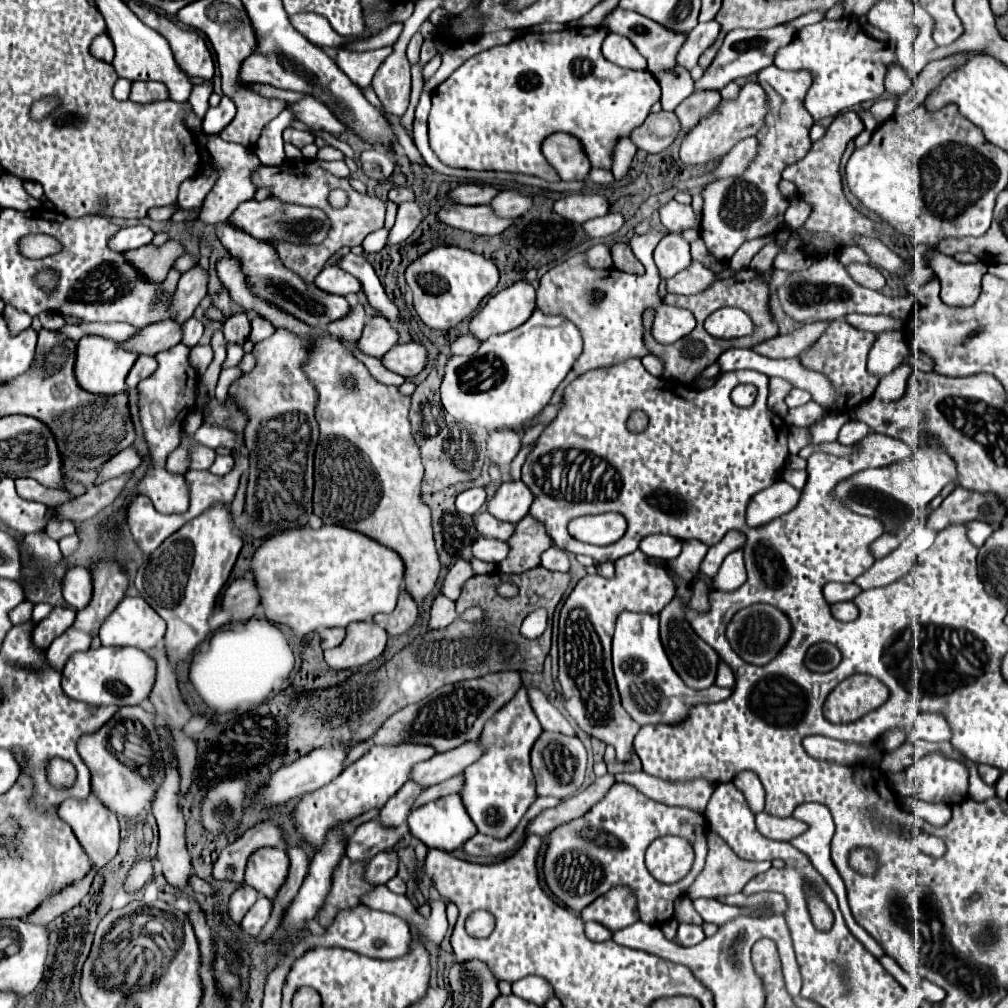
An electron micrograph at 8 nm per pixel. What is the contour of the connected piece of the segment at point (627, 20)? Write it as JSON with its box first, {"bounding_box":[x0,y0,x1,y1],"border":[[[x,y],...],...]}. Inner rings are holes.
{"bounding_box":[602,8,686,74],"border":[[[616,8],[616,10],[602,22],[602,26],[610,28],[610,32],[628,36],[630,42],[638,48],[638,52],[648,60],[648,70],[650,70],[652,74],[668,72],[668,70],[678,68],[676,56],[678,56],[678,50],[682,48],[682,44],[684,44],[684,40],[686,40],[686,34],[684,34],[684,32],[672,32],[672,30],[668,30],[666,26],[656,24],[654,20],[650,20],[650,18],[646,18],[646,16],[638,14],[638,12],[626,12],[626,10],[620,10],[620,8]]]}

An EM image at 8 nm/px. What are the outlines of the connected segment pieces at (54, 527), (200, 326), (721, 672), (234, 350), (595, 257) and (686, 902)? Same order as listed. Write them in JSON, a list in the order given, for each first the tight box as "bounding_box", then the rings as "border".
[{"bounding_box":[46,516,76,540],"border":[[[52,516],[52,520],[48,520],[46,534],[48,534],[50,538],[54,538],[54,540],[60,540],[60,538],[64,538],[64,536],[68,536],[68,534],[74,534],[74,532],[76,532],[76,524],[70,522],[70,520],[66,520],[66,518],[56,520],[56,518]]]},{"bounding_box":[182,316,204,348],"border":[[[192,316],[190,320],[186,320],[186,322],[182,324],[182,328],[184,328],[182,344],[190,346],[190,348],[192,348],[192,346],[196,346],[196,344],[198,344],[198,340],[202,338],[202,334],[204,334],[204,322]]]},{"bounding_box":[716,660,734,688],"border":[[[720,660],[720,664],[718,664],[718,676],[716,676],[716,684],[718,686],[724,686],[724,688],[734,688],[734,672],[732,672],[732,668],[724,662],[724,660]]]},{"bounding_box":[222,344,244,370],"border":[[[228,344],[226,348],[228,348],[228,356],[226,356],[226,362],[222,364],[222,368],[224,370],[226,368],[236,368],[244,358],[244,350],[242,350],[242,346],[236,346],[236,344]]]},{"bounding_box":[588,244,614,268],"border":[[[596,244],[588,252],[588,264],[594,268],[614,268],[610,248],[606,244]]]},{"bounding_box":[674,898,702,924],"border":[[[682,898],[678,902],[678,908],[676,908],[676,914],[674,918],[680,922],[680,924],[702,924],[702,918],[696,914],[696,910],[692,908],[692,900],[690,898]]]}]

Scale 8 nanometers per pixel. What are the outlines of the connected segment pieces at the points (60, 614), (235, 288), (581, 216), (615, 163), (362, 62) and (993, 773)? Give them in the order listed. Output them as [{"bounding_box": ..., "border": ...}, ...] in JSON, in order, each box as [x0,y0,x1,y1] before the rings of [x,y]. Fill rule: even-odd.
[{"bounding_box":[34,606,76,648],"border":[[[62,606],[52,608],[50,616],[46,616],[42,622],[36,624],[34,644],[38,644],[38,648],[48,648],[54,638],[64,634],[74,624],[74,620],[76,620],[76,612],[74,610],[62,608]]]},{"bounding_box":[216,258,442,606],"border":[[[222,258],[216,270],[238,306],[264,316],[276,328],[290,328],[314,342],[310,362],[306,364],[306,374],[320,394],[316,408],[320,442],[314,460],[314,512],[324,524],[358,530],[400,552],[406,560],[406,592],[422,606],[424,598],[436,588],[442,566],[434,546],[430,508],[420,500],[424,464],[408,418],[410,396],[402,394],[396,386],[376,382],[366,366],[350,356],[338,340],[330,340],[324,330],[300,324],[294,316],[286,316],[286,312],[278,312],[278,308],[270,308],[270,304],[262,304],[262,300],[250,296],[234,258]],[[346,374],[358,378],[358,390],[350,392],[342,386],[340,380]]]},{"bounding_box":[554,194,608,224],"border":[[[568,194],[554,204],[554,212],[578,224],[608,214],[608,208],[608,198],[602,194]]]},{"bounding_box":[612,138,638,180],"border":[[[618,138],[616,140],[614,150],[612,150],[612,174],[614,174],[616,180],[626,176],[636,150],[638,148],[628,138]]]},{"bounding_box":[336,48,392,88],"border":[[[378,48],[378,50],[366,50],[366,52],[354,52],[354,50],[340,50],[336,64],[346,72],[346,76],[356,82],[360,88],[368,88],[372,82],[372,76],[376,74],[378,66],[392,54],[392,48]]]},{"bounding_box":[978,766,1000,786],"border":[[[978,766],[978,772],[980,772],[980,776],[982,776],[982,780],[986,780],[986,784],[990,784],[990,786],[994,786],[996,784],[996,780],[998,780],[998,776],[1000,776],[1000,770],[998,768],[994,768],[994,766]]]}]

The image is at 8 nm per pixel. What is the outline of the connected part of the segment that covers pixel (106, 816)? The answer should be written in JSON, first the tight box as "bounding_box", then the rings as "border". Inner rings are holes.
{"bounding_box":[58,794,120,870],"border":[[[90,794],[86,800],[78,802],[78,800],[64,800],[62,806],[58,808],[58,816],[70,824],[72,832],[76,834],[82,850],[88,854],[88,858],[92,860],[92,864],[96,866],[96,870],[100,870],[106,862],[110,862],[120,846],[120,828],[118,828],[118,820],[114,816],[114,812],[106,810],[104,804]]]}

